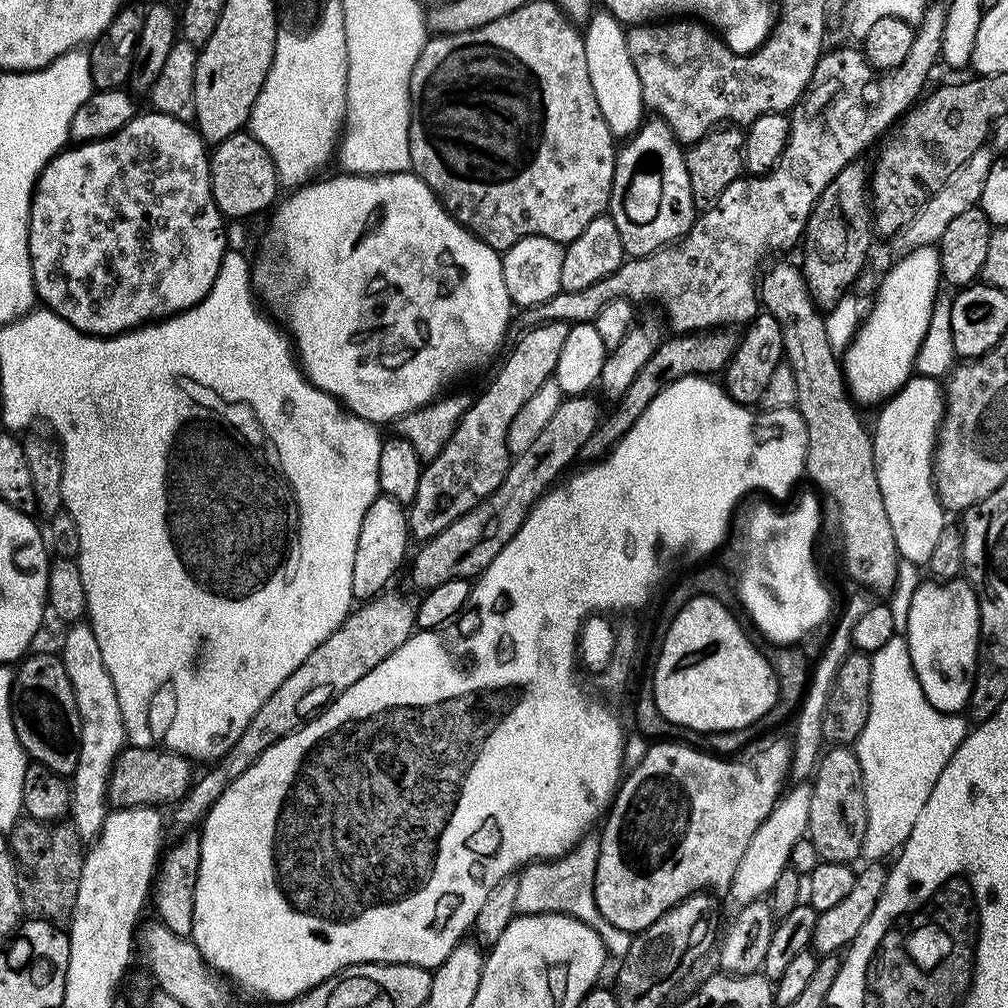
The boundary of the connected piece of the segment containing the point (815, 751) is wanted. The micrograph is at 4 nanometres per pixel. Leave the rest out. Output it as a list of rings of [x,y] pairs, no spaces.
[[[856,590],[856,593],[848,600],[848,605],[844,608],[844,613],[840,616],[840,621],[836,624],[836,629],[832,632],[832,637],[828,640],[828,645],[824,648],[824,653],[820,656],[820,661],[815,661],[814,667],[810,672],[808,681],[808,691],[804,693],[803,700],[798,705],[798,711],[795,713],[796,720],[796,736],[791,737],[792,741],[792,771],[793,777],[800,782],[807,781],[809,777],[815,773],[817,763],[821,758],[822,749],[825,747],[826,741],[822,734],[822,714],[826,710],[826,702],[828,695],[832,689],[834,678],[838,674],[838,666],[847,658],[849,652],[853,651],[852,631],[854,626],[858,626],[858,618],[862,618],[862,614],[866,614],[866,610],[870,610],[874,600],[867,591]]]

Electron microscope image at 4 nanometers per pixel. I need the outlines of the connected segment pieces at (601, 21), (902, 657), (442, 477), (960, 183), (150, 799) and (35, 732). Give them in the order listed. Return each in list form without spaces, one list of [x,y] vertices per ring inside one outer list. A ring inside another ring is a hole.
[[[598,10],[588,18],[582,35],[586,46],[586,66],[598,108],[602,111],[612,136],[618,140],[627,139],[643,123],[642,112],[645,112],[646,105],[642,98],[638,72],[630,59],[625,27],[610,12]]]
[[[903,635],[892,636],[882,650],[871,653],[871,658],[870,714],[854,751],[861,764],[866,798],[866,836],[861,857],[880,862],[883,856],[891,857],[903,848],[910,838],[910,830],[914,830],[938,774],[954,758],[954,750],[968,736],[970,724],[963,715],[939,712],[930,706],[926,694],[922,694],[914,662],[910,662],[910,646]]]
[[[549,320],[546,324],[529,327],[528,333],[517,342],[508,356],[508,361],[496,372],[488,389],[468,405],[460,425],[454,430],[450,442],[433,460],[423,465],[418,478],[418,494],[414,494],[408,513],[408,531],[416,542],[437,536],[450,522],[462,518],[474,506],[478,506],[506,478],[510,463],[508,431],[510,422],[518,410],[542,390],[547,380],[553,379],[562,346],[565,345],[569,325]]]
[[[988,146],[974,150],[974,154],[970,154],[970,158],[962,162],[962,166],[958,166],[958,170],[950,174],[950,178],[946,178],[942,190],[938,190],[938,194],[934,194],[934,198],[930,198],[926,206],[922,206],[922,210],[918,210],[915,218],[902,231],[891,237],[890,244],[897,248],[897,253],[907,254],[917,248],[935,245],[945,233],[946,226],[958,214],[965,213],[971,207],[979,205],[982,198],[982,186],[986,186],[986,178],[992,169],[994,152],[991,151],[993,152],[993,149]]]
[[[125,747],[112,767],[108,779],[108,803],[113,809],[118,808],[147,808],[161,806],[160,804],[175,805],[192,787],[194,779],[193,761],[167,748],[137,748]]]
[[[40,652],[37,656],[28,654],[19,661],[12,682],[12,721],[16,731],[16,741],[24,750],[29,761],[36,761],[48,767],[56,775],[71,777],[78,766],[78,750],[80,749],[80,715],[78,702],[74,702],[74,686],[70,686],[70,678],[66,674],[66,666],[59,655]]]

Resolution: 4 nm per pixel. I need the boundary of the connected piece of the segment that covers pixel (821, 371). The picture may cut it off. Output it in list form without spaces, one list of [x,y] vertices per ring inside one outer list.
[[[776,264],[768,273],[765,271],[758,280],[758,295],[763,311],[768,312],[778,322],[784,335],[787,363],[796,371],[798,394],[794,405],[802,422],[806,422],[806,458],[804,470],[807,479],[812,479],[836,507],[836,520],[840,523],[840,560],[844,563],[844,572],[861,589],[869,593],[891,593],[898,578],[898,566],[901,556],[894,542],[894,530],[890,530],[890,518],[886,518],[886,502],[882,502],[882,490],[878,490],[876,459],[872,449],[869,429],[860,421],[857,405],[854,403],[848,384],[844,381],[844,369],[841,357],[831,348],[827,338],[825,317],[815,300],[808,293],[804,282],[804,273],[792,264]]]

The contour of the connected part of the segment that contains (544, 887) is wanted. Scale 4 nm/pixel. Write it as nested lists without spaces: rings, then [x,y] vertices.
[[[588,834],[583,840],[578,841],[576,847],[567,852],[565,856],[527,865],[518,876],[516,911],[520,914],[562,912],[565,916],[573,916],[576,920],[582,920],[590,927],[595,928],[602,938],[605,948],[613,957],[623,958],[630,950],[632,936],[610,926],[610,922],[606,922],[602,918],[602,914],[594,902],[592,887],[594,886],[594,874],[598,866],[599,853],[599,839],[595,835]]]

